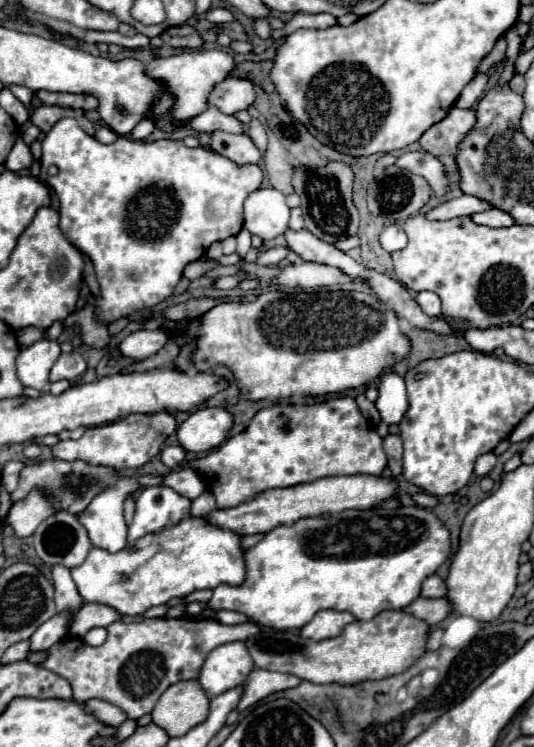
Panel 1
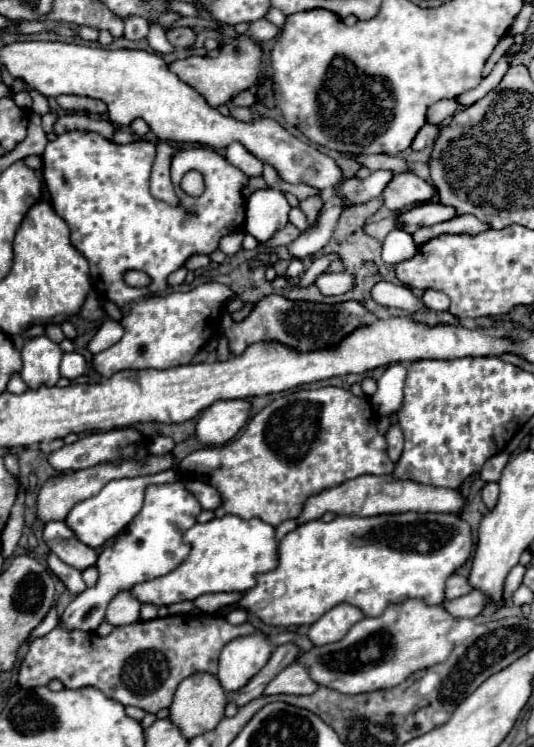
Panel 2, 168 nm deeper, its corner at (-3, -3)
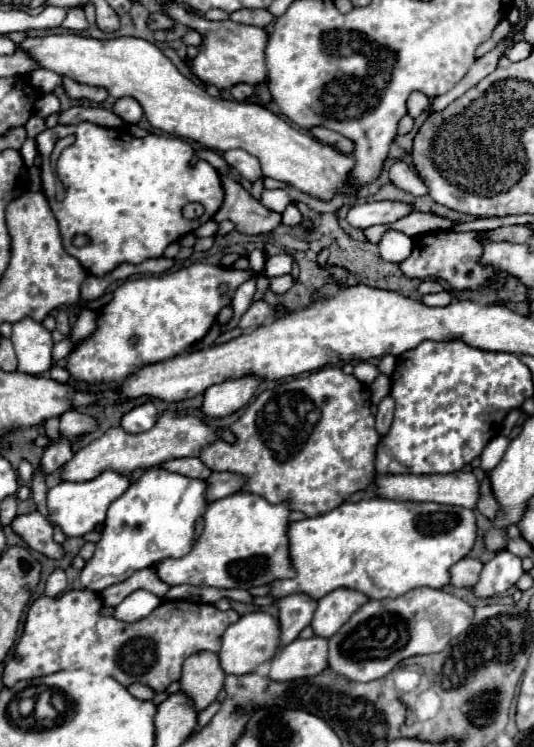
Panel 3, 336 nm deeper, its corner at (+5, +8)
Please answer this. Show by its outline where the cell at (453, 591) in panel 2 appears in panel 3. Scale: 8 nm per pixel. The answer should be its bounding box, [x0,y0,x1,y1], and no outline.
[449,558,483,588]

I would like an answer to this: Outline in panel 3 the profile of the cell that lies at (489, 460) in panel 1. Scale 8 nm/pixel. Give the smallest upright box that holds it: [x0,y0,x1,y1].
[481,436,509,472]

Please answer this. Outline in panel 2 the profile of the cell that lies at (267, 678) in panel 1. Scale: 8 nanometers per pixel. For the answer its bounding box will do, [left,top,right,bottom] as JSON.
[265,663,319,695]

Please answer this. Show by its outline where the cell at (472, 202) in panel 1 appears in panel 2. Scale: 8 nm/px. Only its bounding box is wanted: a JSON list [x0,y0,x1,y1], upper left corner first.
[395,203,455,233]

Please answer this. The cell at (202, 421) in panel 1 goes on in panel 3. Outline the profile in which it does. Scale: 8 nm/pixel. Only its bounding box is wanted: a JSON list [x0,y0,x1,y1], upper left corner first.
[201,376,259,418]

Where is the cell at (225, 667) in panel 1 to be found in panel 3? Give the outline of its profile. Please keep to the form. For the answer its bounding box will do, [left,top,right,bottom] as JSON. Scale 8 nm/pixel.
[219,612,279,674]

